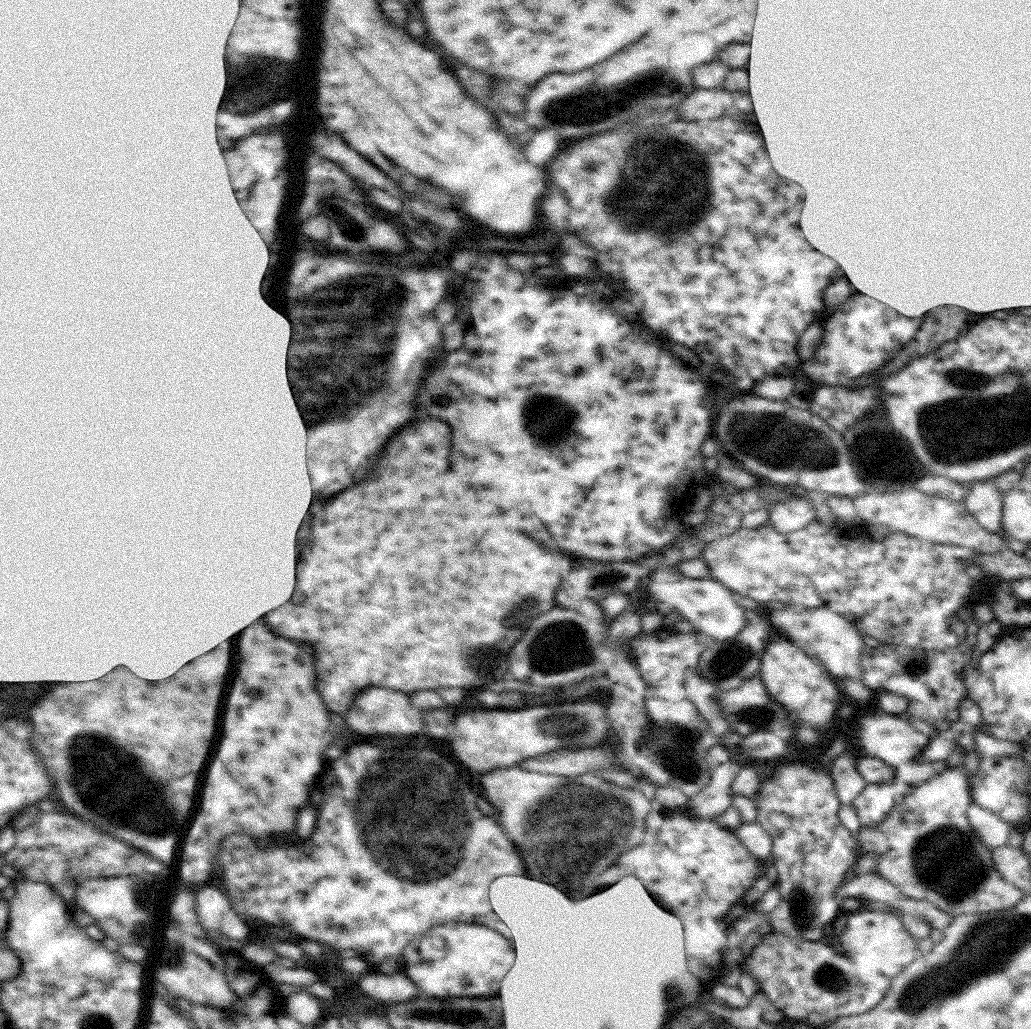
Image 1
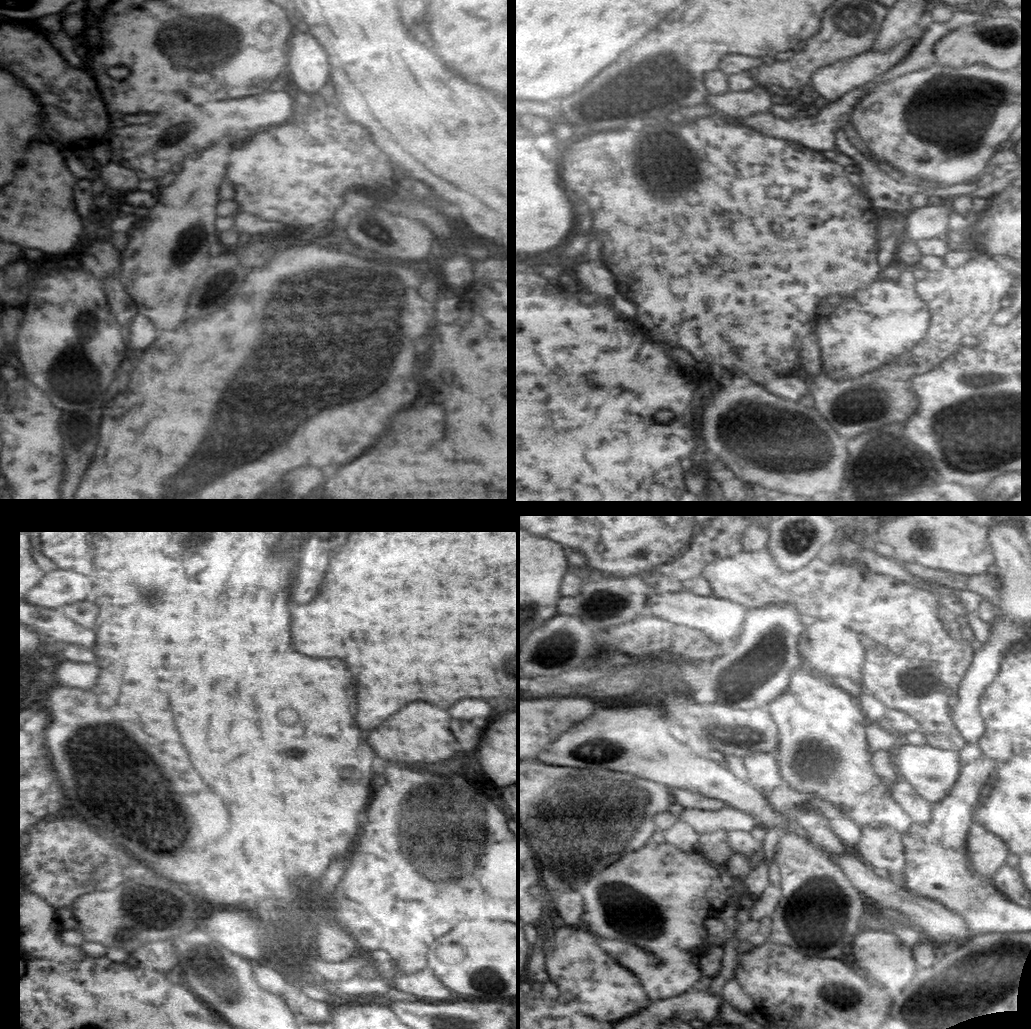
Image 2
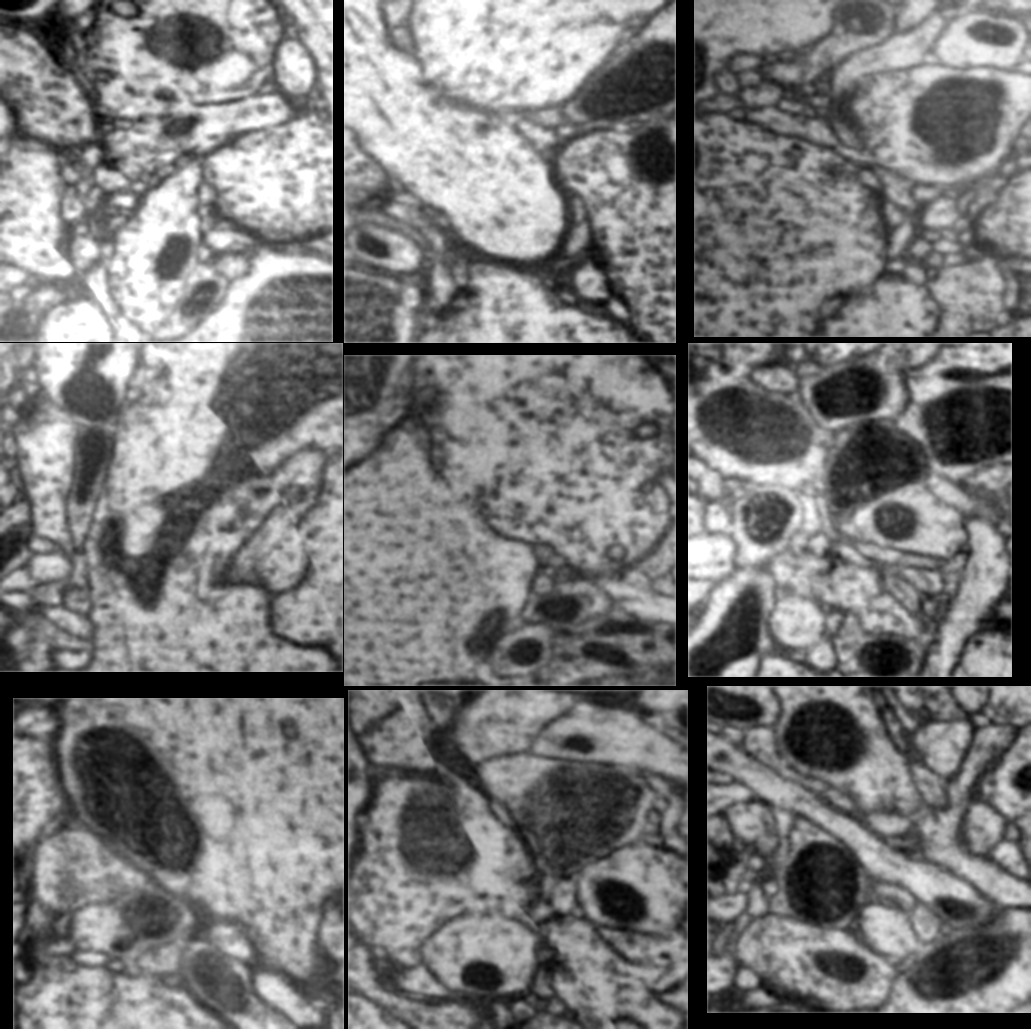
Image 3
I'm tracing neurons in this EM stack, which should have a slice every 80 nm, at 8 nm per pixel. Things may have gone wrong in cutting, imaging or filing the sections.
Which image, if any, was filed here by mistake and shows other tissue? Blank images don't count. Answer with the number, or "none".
none

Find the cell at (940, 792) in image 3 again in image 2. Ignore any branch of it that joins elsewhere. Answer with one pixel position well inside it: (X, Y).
(920, 810)

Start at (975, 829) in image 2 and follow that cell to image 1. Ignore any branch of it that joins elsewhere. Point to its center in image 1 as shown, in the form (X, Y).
(994, 833)

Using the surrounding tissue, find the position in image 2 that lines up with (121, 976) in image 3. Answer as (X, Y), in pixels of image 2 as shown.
(118, 969)

